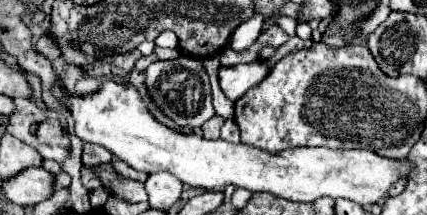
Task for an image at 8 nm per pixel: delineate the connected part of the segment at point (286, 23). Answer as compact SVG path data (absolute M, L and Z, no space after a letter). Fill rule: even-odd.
M271 17L263 23L263 31L267 31L271 25L279 25L290 37L296 35L297 21L291 17Z

